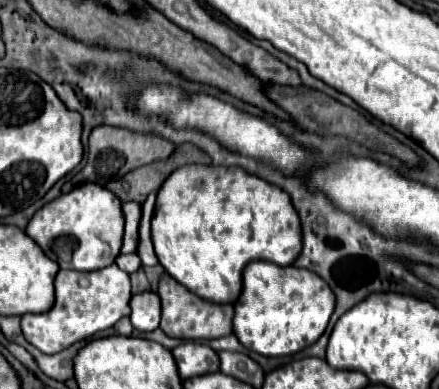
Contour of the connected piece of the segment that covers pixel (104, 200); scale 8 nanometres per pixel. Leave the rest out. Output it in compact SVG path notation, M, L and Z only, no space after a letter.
M81 184L69 194L61 194L53 202L45 204L29 220L25 228L27 236L33 238L45 254L59 264L61 270L93 272L107 268L115 262L123 240L123 214L119 198L101 188L99 184Z

